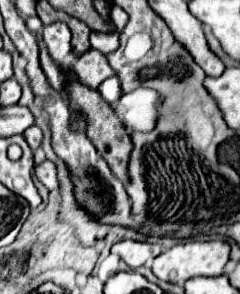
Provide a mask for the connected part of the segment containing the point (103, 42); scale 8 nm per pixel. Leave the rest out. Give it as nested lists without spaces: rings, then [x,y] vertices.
[[[92,33],[90,37],[90,43],[94,49],[102,51],[104,55],[108,53],[114,53],[118,47],[120,47],[120,41],[118,41],[118,33]]]

